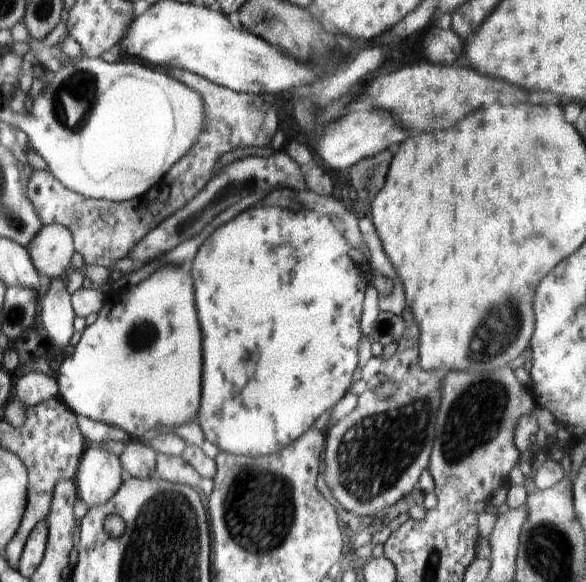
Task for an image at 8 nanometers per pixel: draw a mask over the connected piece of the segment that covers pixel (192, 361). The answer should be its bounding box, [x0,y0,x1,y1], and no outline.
[57,265,202,438]

